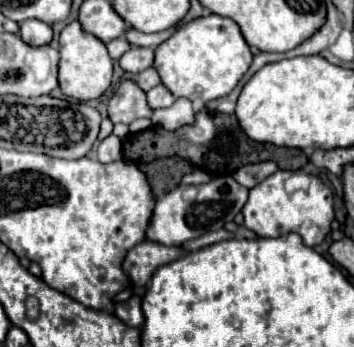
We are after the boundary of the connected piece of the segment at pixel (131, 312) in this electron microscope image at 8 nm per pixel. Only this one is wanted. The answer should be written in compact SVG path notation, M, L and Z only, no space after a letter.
M137 295L129 297L129 299L123 301L123 303L117 303L113 313L115 313L121 321L125 321L125 325L129 325L129 327L139 327L139 325L143 323L141 299L139 299Z

